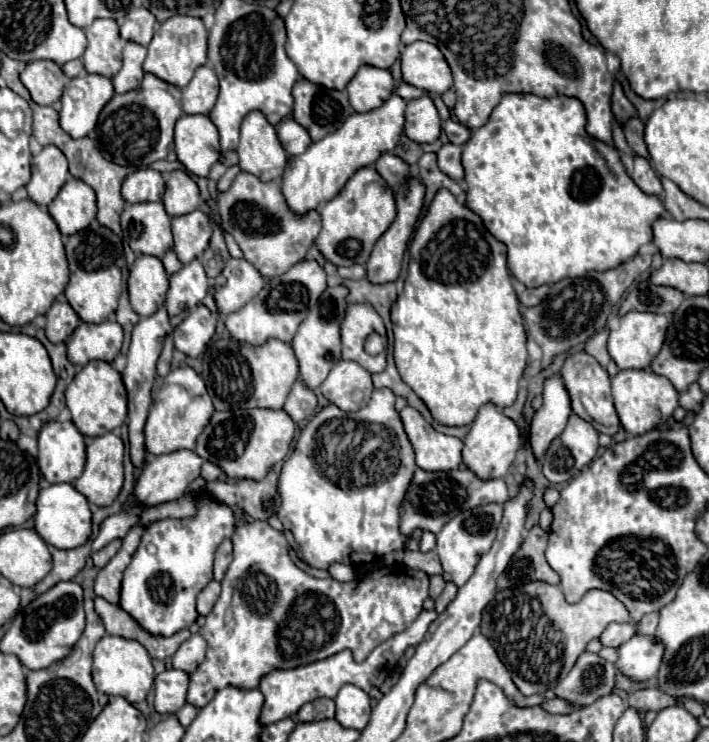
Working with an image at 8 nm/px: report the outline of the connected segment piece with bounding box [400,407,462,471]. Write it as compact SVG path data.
M414 407L400 411L406 435L416 451L416 465L424 471L450 471L462 463L462 441L438 433Z

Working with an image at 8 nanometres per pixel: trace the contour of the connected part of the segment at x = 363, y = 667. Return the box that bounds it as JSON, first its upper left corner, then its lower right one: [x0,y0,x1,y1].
[260,611,438,725]

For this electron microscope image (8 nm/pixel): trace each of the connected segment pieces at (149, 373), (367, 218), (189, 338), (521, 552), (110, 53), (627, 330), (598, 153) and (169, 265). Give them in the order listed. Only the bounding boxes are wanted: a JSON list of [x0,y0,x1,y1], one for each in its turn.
[[122,307,172,467],[316,165,396,265],[172,305,218,357],[498,525,560,589],[82,19,122,77],[608,311,668,369],[462,93,664,287],[162,251,182,275]]

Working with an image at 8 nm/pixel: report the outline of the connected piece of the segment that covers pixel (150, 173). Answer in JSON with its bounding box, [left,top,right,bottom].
[122,169,164,203]

